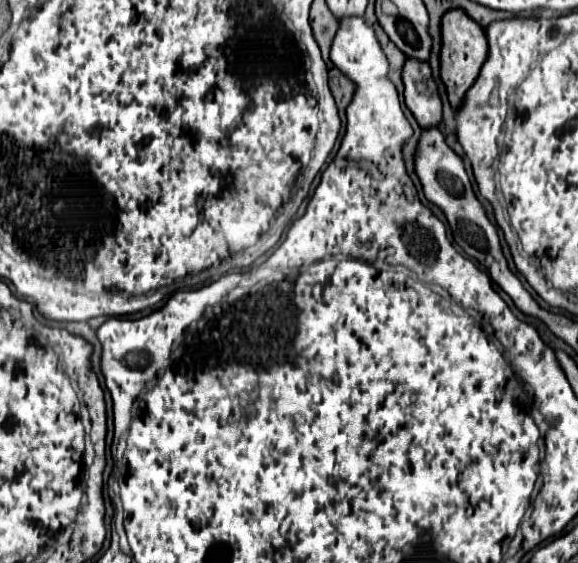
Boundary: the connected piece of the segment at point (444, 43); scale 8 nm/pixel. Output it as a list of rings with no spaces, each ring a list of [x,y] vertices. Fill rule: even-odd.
[[[459,8],[447,10],[441,16],[441,56],[439,56],[441,70],[439,74],[447,88],[447,98],[453,108],[459,108],[463,94],[473,86],[485,58],[487,58],[487,40],[485,40],[483,28],[471,16],[467,16],[467,12]]]

